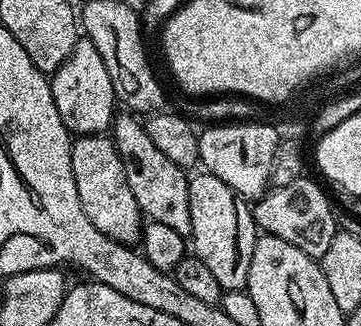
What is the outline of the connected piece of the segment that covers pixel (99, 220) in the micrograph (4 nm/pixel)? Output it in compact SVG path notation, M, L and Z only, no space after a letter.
M105 133L76 136L71 149L71 173L75 173L75 189L79 189L79 205L83 205L83 213L87 213L91 225L95 225L95 229L99 229L99 233L111 237L116 243L136 244L141 237L143 216L135 201L135 193L131 193L131 189L127 185L125 171L121 168L121 158L112 138Z

